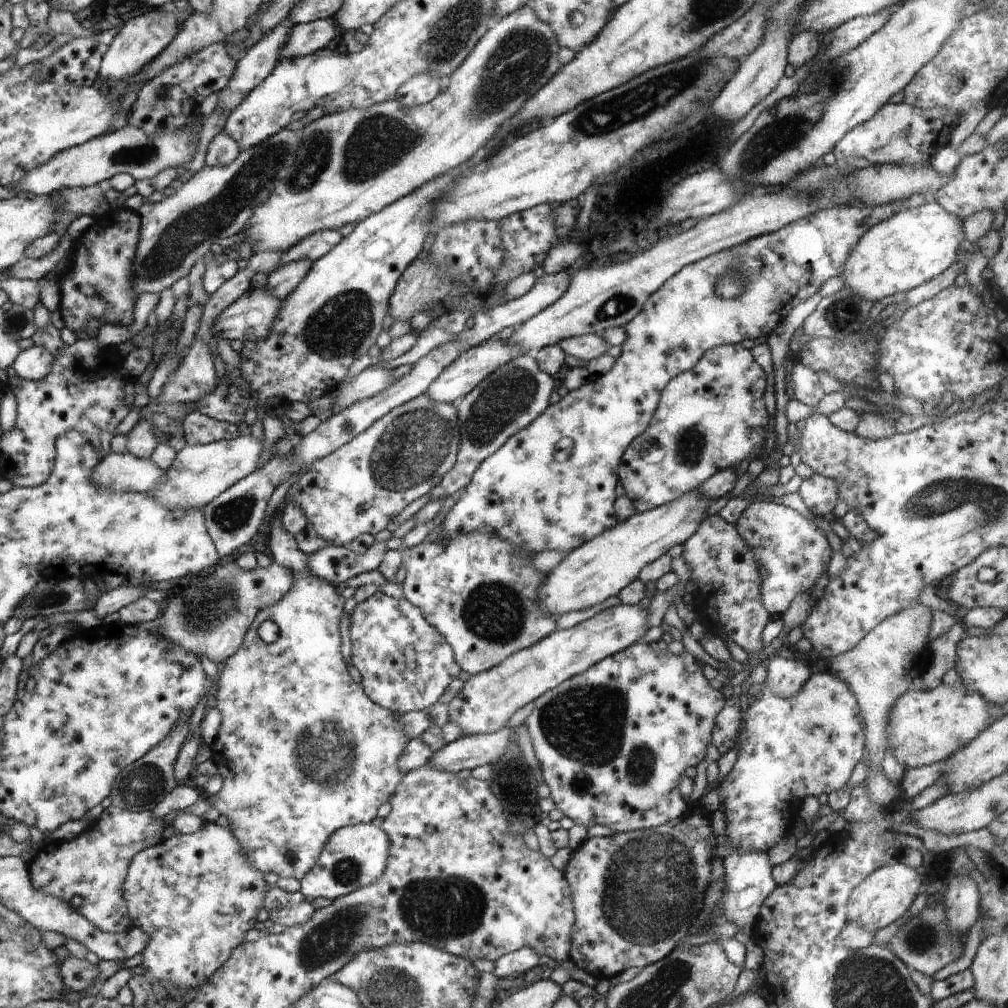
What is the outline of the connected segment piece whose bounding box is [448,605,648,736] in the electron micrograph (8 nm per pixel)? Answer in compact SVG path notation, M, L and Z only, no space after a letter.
M621 605L602 610L570 629L554 631L540 642L511 654L492 669L472 675L448 706L450 722L459 724L464 736L490 734L508 727L508 720L528 702L640 641L647 631L646 620L646 608Z

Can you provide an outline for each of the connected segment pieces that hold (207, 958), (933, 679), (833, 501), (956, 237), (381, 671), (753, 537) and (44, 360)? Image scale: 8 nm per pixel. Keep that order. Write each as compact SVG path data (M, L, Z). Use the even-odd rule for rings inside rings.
M205 821L200 830L192 834L185 835L178 833L169 839L163 839L156 846L141 850L136 857L133 857L133 864L129 866L128 876L124 884L124 898L128 903L132 927L140 928L142 932L146 932L148 936L151 936L142 953L144 960L141 965L146 970L146 975L152 981L166 984L166 986L174 986L172 999L176 1000L176 1002L180 1001L190 989L202 986L221 966L224 966L224 963L230 958L234 949L245 941L245 935L249 930L254 928L258 921L258 912L264 908L266 892L270 889L270 884L264 879L264 873L256 870L248 862L248 858L242 854L242 846L240 846L240 842L236 840L234 834L228 830L228 827L222 827L215 822Z
M961 622L955 623L946 634L933 640L930 645L931 664L923 674L915 678L911 686L914 689L926 691L942 684L942 676L956 666L958 642L966 637L966 626Z
M814 473L802 480L797 491L814 515L824 519L832 517L838 501L838 484L832 478Z
M937 201L912 208L904 207L892 218L887 218L886 221L872 226L870 230L866 231L866 234L862 234L858 239L844 264L841 276L845 279L845 286L850 286L850 289L854 290L854 293L857 293L860 298L876 302L886 296L892 296L896 292L906 292L932 280L934 276L942 274L946 268L956 262L960 244L963 244L965 240L962 223L962 218L946 212Z
M379 590L363 602L356 603L351 617L350 638L350 663L360 672L362 690L374 704L398 714L421 711L438 702L438 698L461 671L446 638L438 634L438 630L422 618L420 610L404 597L397 600Z
M760 499L746 507L742 516L737 520L735 527L738 534L744 538L744 542L750 546L756 557L756 562L763 579L762 602L768 614L770 614L770 621L782 619L782 615L788 610L792 600L798 594L809 594L812 588L816 586L818 578L824 572L827 572L830 554L832 554L828 538L826 538L825 533L821 529L815 527L812 518L806 518L806 516L798 513L797 510L781 503Z
M30 346L18 354L14 361L14 375L22 380L42 380L52 370L53 356L42 346Z

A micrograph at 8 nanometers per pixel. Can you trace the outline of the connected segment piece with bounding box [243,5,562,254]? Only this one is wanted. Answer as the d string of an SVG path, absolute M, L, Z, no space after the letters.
M526 5L520 8L520 10L516 10L516 12L508 14L508 16L500 16L499 19L494 21L491 27L486 30L484 36L478 41L478 44L473 48L472 52L466 56L466 60L450 74L445 81L445 87L434 100L422 106L404 108L404 106L399 106L396 99L390 98L362 110L354 108L342 110L342 112L334 114L326 114L304 126L299 132L300 146L298 146L296 158L290 170L290 176L285 180L278 181L268 200L254 209L253 215L248 220L248 226L244 226L243 229L246 232L244 242L248 242L252 246L252 254L260 254L261 252L286 252L287 249L297 245L298 242L304 240L304 238L308 238L311 234L316 234L316 232L322 232L323 230L334 230L336 232L346 224L358 224L364 218L368 218L370 215L380 212L386 206L394 204L400 198L412 194L414 190L420 188L420 186L424 186L426 182L430 182L430 180L434 180L438 176L444 176L444 174L448 174L448 172L456 169L461 164L470 162L470 159L478 150L482 150L486 144L490 144L500 134L500 130L504 128L504 124L508 124L510 118L514 118L514 115L518 114L520 108L524 106L524 102L530 100L542 86L546 86L546 83L550 82L550 78L559 71L562 67L559 61L559 50L560 47L558 46L558 40L556 40L554 30L548 24L540 22L540 18L534 14L534 10Z

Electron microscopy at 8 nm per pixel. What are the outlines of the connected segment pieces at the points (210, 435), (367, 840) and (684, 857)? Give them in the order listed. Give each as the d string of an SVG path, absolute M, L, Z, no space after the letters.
M198 411L185 416L182 432L184 432L186 444L190 446L213 443L220 439L235 439L242 433L237 425L217 421Z
M355 824L336 829L326 842L324 850L314 862L312 870L300 880L300 892L306 900L328 898L334 900L346 896L362 886L374 884L386 868L390 854L390 838L382 827L374 824Z
M697 804L672 822L646 830L586 838L572 851L563 878L572 892L575 914L569 960L580 970L609 980L628 968L642 969L661 961L690 934L702 914L713 860L723 861L739 848L727 831L722 836L713 834L710 814L706 811Z

